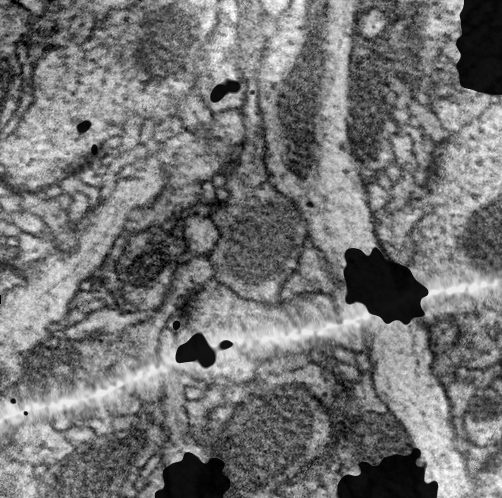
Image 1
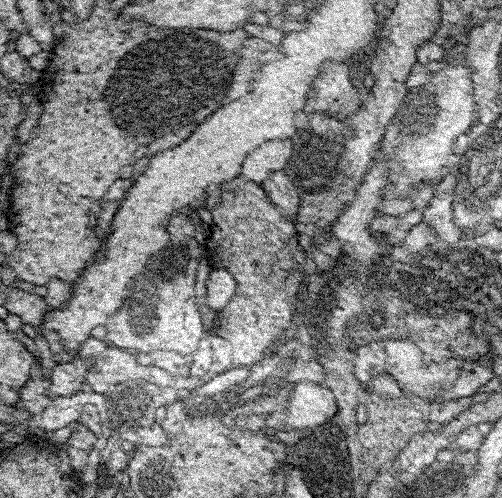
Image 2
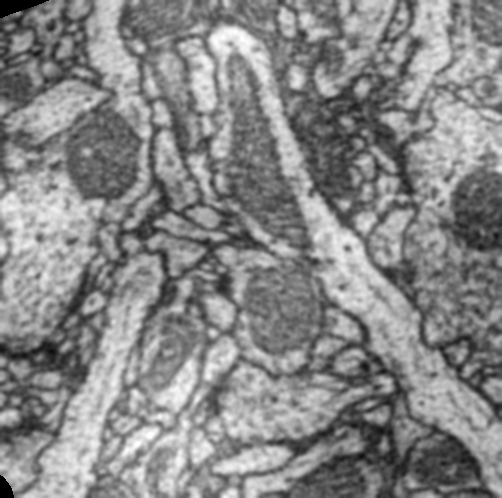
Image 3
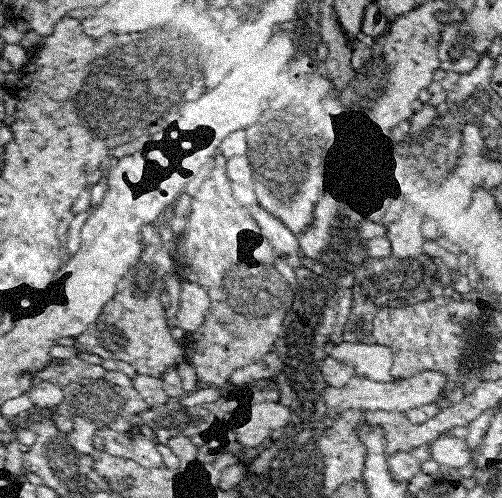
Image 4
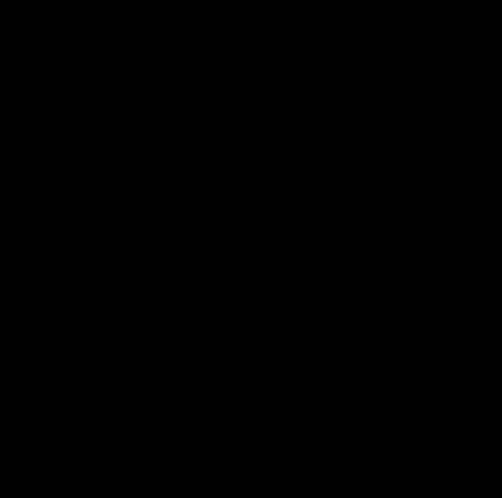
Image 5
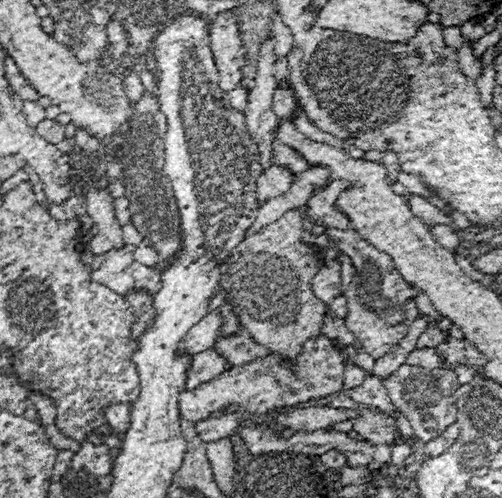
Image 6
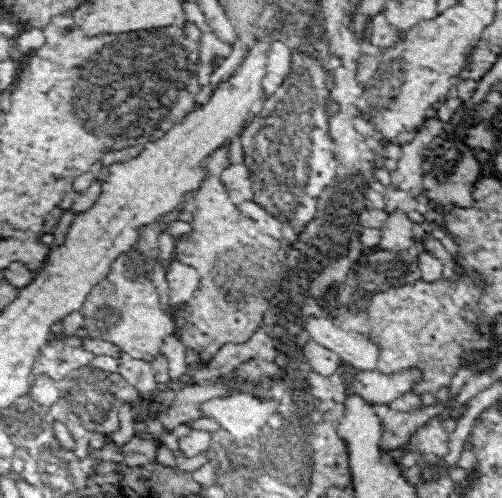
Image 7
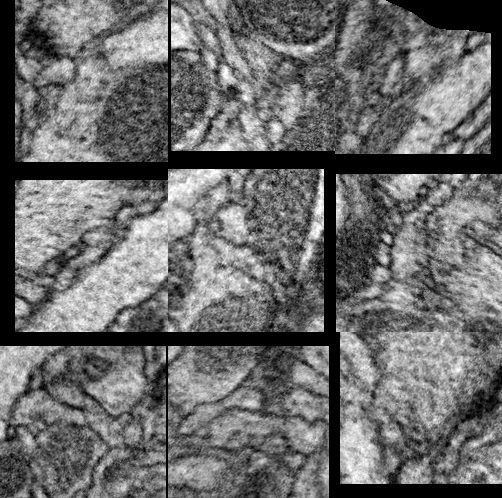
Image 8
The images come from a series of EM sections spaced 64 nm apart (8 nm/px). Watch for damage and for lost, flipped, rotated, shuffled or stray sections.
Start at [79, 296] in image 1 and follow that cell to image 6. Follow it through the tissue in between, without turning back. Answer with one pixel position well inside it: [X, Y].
[430, 339]

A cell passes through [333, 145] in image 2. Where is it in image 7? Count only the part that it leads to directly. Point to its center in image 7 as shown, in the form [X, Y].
[288, 148]

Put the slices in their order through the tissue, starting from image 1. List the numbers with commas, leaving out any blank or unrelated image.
1, 3, 6, 8, 7, 4, 2

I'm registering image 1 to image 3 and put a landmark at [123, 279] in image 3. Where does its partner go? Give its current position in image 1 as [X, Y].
[129, 170]

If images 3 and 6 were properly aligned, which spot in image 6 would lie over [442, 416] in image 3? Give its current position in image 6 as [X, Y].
[162, 469]

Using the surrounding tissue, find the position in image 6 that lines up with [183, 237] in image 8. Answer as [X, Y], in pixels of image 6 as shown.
[311, 193]

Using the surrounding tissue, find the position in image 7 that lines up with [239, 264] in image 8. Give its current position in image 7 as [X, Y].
[243, 217]

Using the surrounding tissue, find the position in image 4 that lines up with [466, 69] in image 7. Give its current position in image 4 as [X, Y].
[446, 65]

